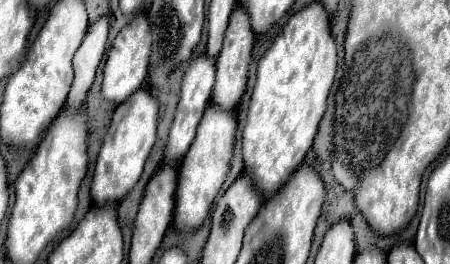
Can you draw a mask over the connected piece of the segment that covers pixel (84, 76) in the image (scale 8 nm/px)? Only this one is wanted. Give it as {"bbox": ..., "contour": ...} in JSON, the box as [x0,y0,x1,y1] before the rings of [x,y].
{"bbox":[68,17,108,105],"contour":[[[100,17],[90,25],[82,45],[74,55],[74,83],[68,93],[68,105],[82,105],[86,93],[94,81],[94,73],[104,55],[104,45],[108,37],[108,17]]]}

